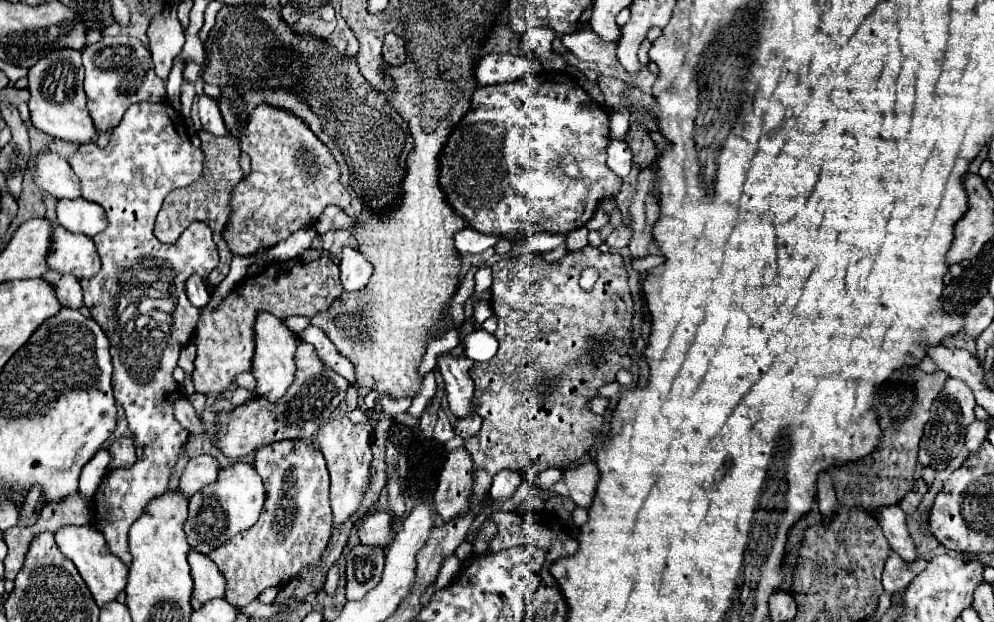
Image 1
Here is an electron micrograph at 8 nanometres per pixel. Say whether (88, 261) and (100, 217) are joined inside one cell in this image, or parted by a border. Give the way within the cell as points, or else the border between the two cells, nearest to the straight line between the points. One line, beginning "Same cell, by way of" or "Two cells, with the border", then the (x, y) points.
Two cells, with the border (57, 222), (60, 223), (64, 228), (66, 228), (66, 230), (69, 230), (70, 232), (84, 234), (84, 236), (92, 238)

